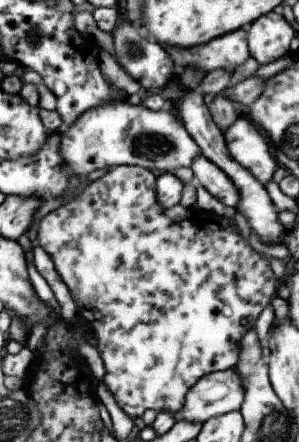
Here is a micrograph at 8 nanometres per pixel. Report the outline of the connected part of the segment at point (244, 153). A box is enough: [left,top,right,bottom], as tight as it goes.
[223,113,279,186]

